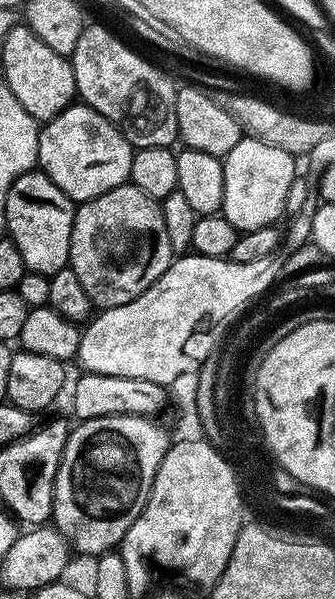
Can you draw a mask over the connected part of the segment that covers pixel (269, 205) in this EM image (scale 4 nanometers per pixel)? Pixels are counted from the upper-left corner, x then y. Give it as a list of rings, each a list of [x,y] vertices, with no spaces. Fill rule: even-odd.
[[[243,136],[236,147],[226,153],[222,163],[221,216],[226,217],[239,234],[273,226],[277,217],[286,213],[288,187],[296,176],[294,162],[296,157],[292,153]]]

